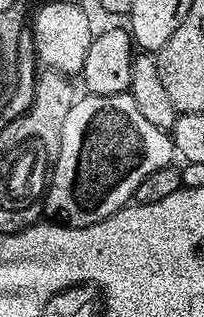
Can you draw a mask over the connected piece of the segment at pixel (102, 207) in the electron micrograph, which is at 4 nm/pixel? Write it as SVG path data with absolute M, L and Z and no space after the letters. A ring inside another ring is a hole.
M131 94L84 96L76 98L69 117L65 117L61 149L51 175L49 171L51 188L47 191L47 207L55 214L52 216L73 227L93 225L128 206L137 185L149 173L173 163L170 134L157 129L137 110Z

